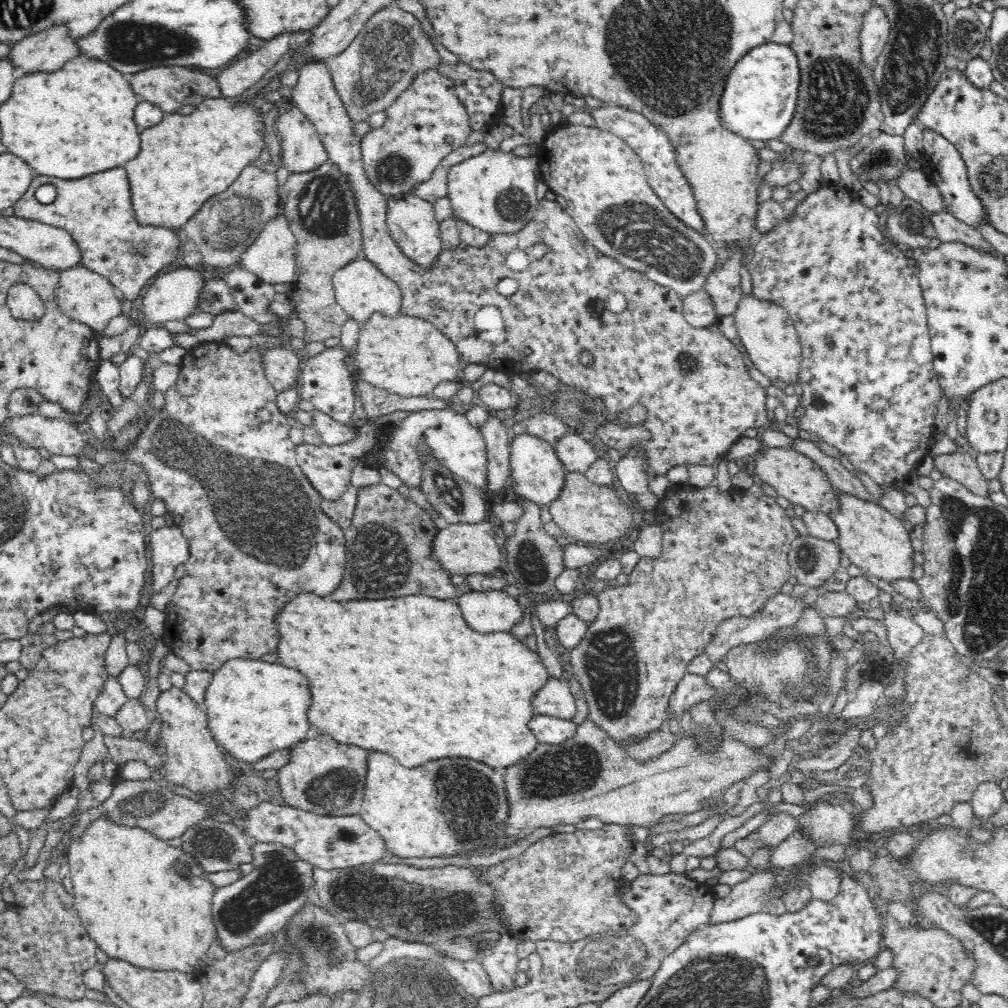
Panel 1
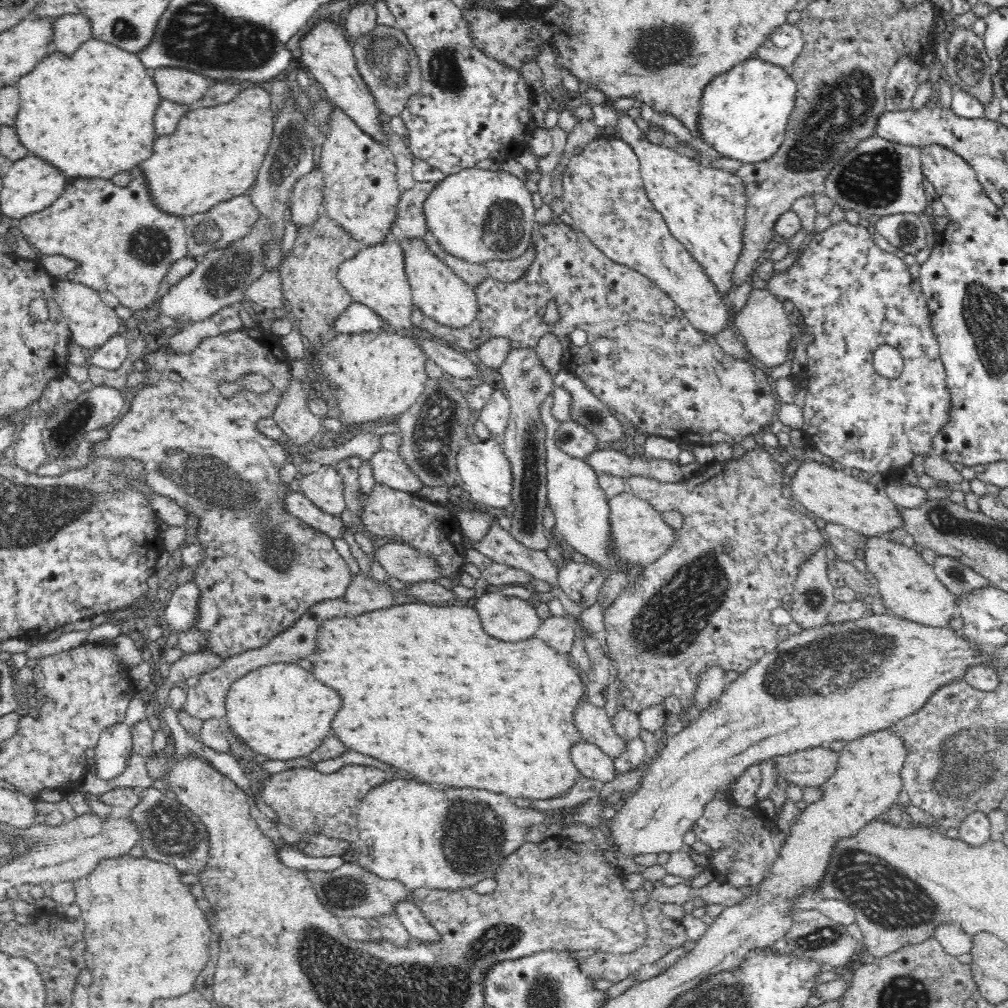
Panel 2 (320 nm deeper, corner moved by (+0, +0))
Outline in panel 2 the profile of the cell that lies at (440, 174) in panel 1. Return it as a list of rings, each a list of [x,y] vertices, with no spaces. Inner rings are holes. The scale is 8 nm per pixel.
[[[417,182],[414,188],[402,191],[395,222],[390,226],[390,238],[398,242],[406,239],[421,239],[426,234],[426,218],[424,201],[436,183]]]

